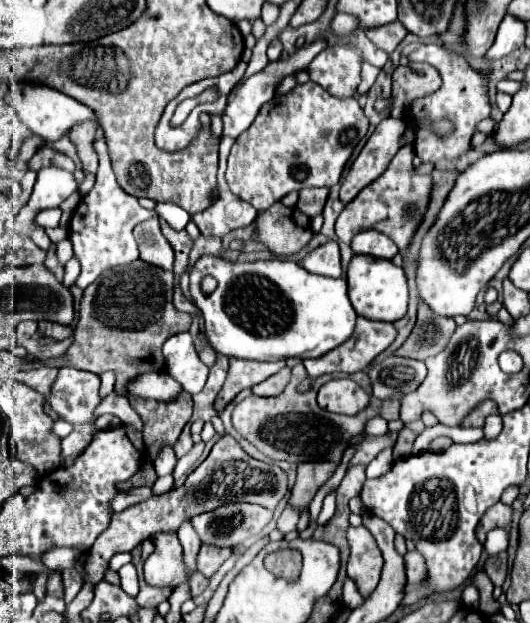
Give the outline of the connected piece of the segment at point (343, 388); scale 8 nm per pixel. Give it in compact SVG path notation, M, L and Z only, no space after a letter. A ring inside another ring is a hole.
M332 379L318 391L318 405L330 413L358 415L370 403L370 395L352 379Z

